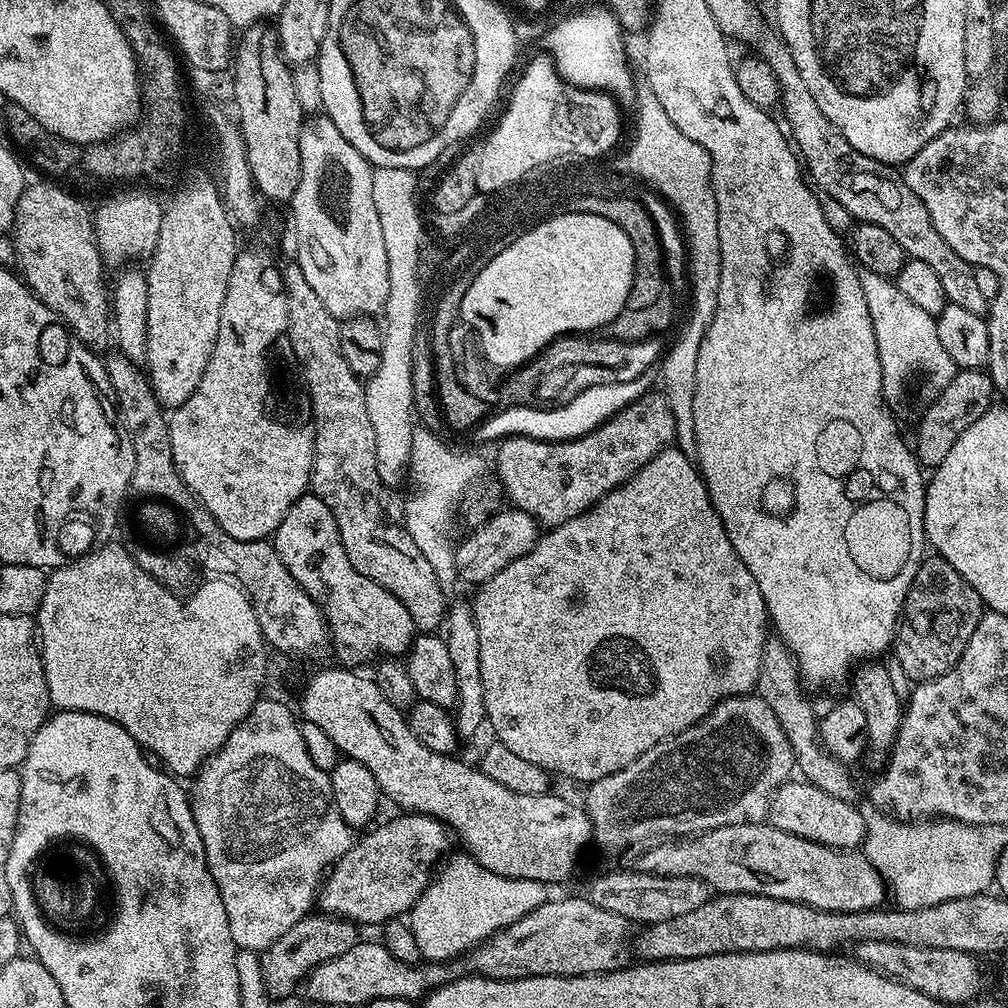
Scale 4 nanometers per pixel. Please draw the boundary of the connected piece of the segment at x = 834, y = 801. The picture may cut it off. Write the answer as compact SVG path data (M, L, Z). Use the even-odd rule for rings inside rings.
M792 778L772 796L767 819L786 834L794 834L798 838L806 838L831 848L856 850L864 843L866 827L866 816L856 806L851 801L834 798L834 794L826 794L826 790L818 790L818 786L803 779Z

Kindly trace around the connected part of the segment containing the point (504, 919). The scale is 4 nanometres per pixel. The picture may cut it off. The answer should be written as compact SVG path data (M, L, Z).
M459 855L443 861L406 920L421 957L428 962L451 962L463 957L498 930L530 914L546 899L545 885L533 880L502 878L502 874L486 870L474 857Z

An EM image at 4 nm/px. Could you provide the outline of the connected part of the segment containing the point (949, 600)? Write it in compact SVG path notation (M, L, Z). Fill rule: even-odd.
M935 554L929 555L920 563L912 588L904 599L904 611L900 613L894 641L895 663L900 664L914 682L933 680L946 674L958 658L962 658L985 611L986 605L978 590L974 590L950 562Z

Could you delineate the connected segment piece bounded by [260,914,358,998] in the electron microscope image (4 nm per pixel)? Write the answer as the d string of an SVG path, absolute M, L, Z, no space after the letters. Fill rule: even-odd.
M309 914L303 916L278 942L264 949L260 957L262 978L268 995L273 998L288 996L296 987L303 985L308 976L322 962L330 962L330 958L338 958L338 954L346 954L350 946L358 942L357 925L350 920L341 920L338 916Z

